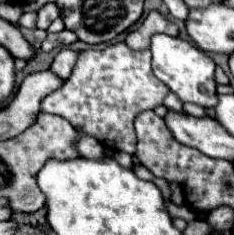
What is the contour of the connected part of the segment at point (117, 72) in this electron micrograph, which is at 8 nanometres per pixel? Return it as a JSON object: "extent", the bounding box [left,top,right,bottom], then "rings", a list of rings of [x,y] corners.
{"extent":[41,43,167,153],"rings":[[[125,43],[107,49],[85,49],[79,53],[71,77],[41,103],[43,113],[67,119],[77,131],[95,137],[111,151],[135,153],[137,137],[133,121],[141,111],[163,103],[167,87],[151,71],[151,51],[133,51]]]}

